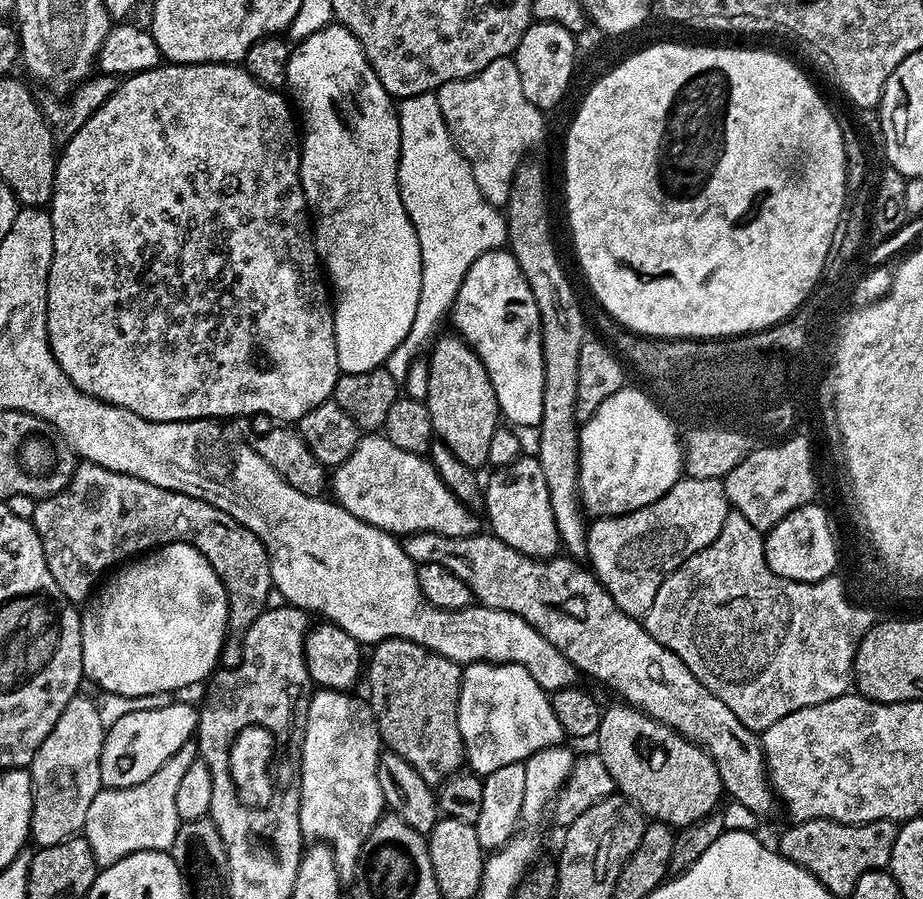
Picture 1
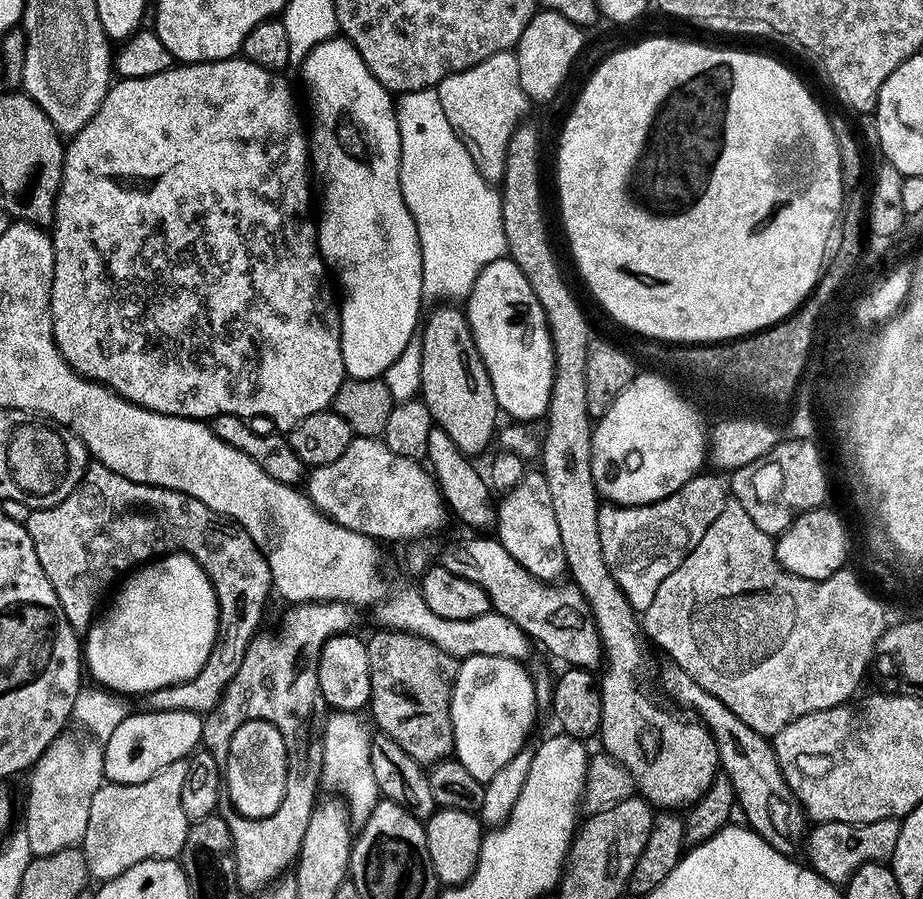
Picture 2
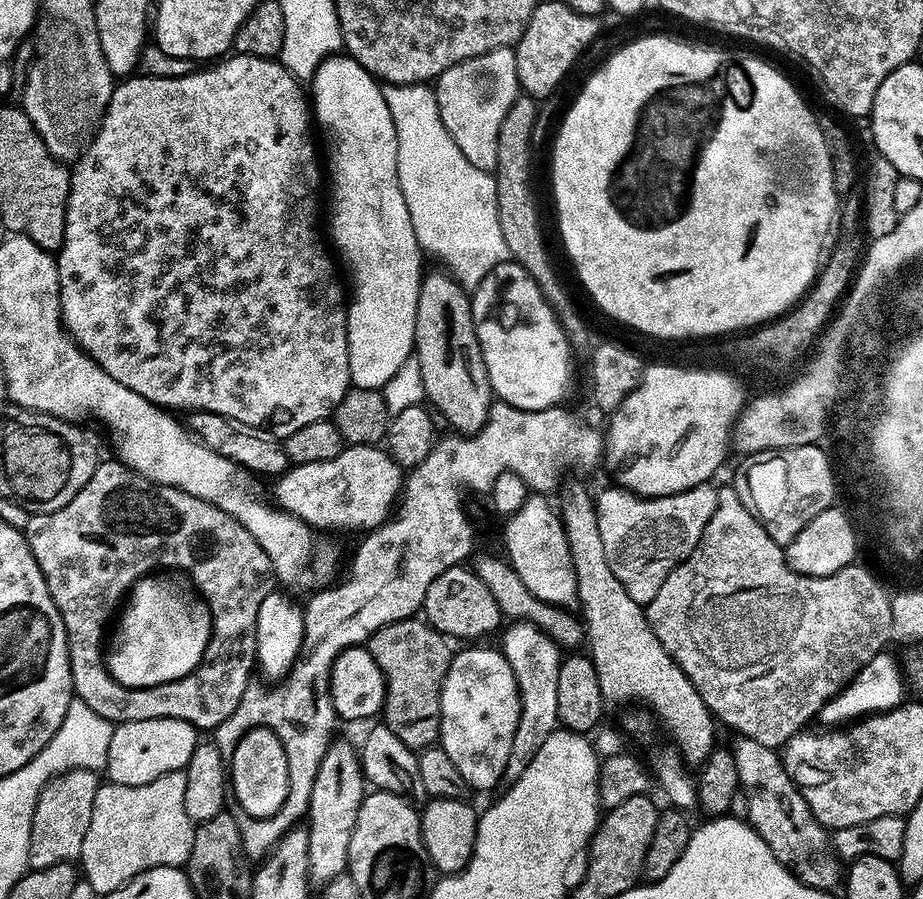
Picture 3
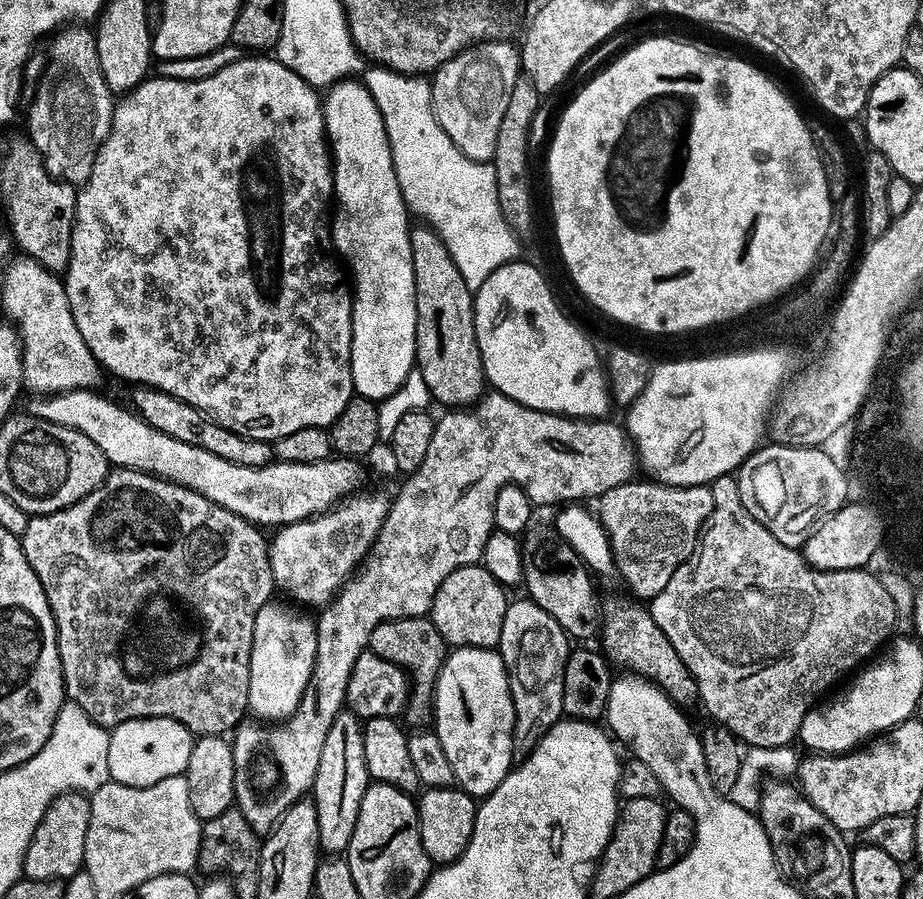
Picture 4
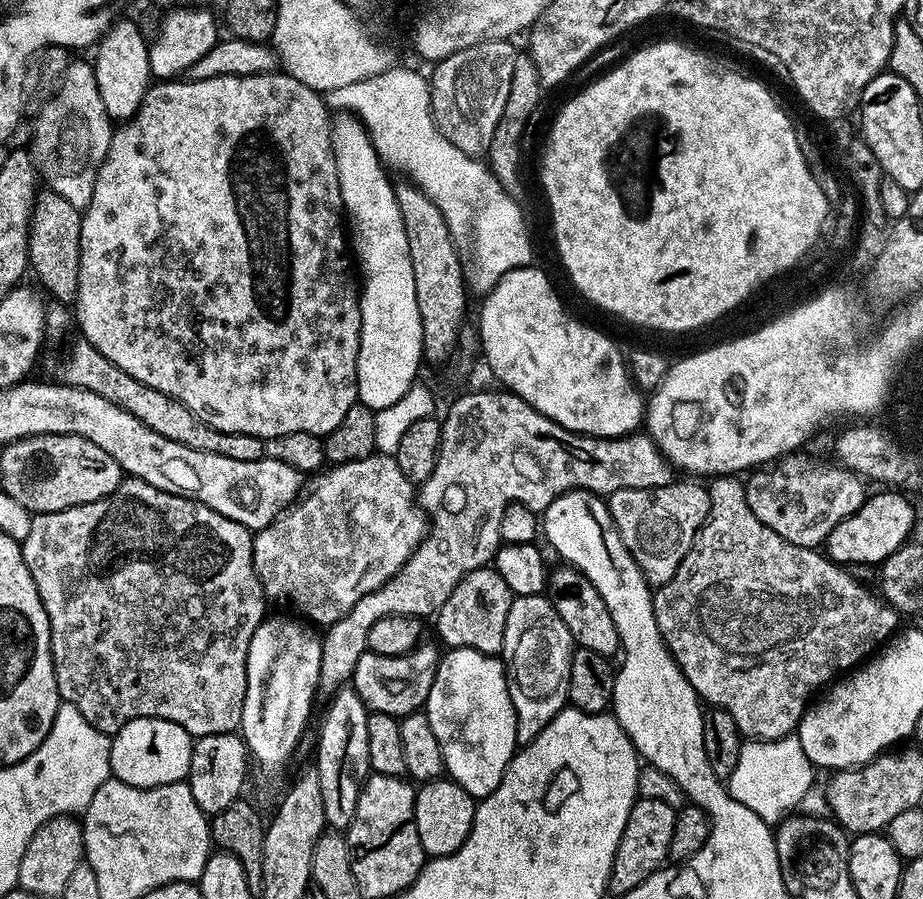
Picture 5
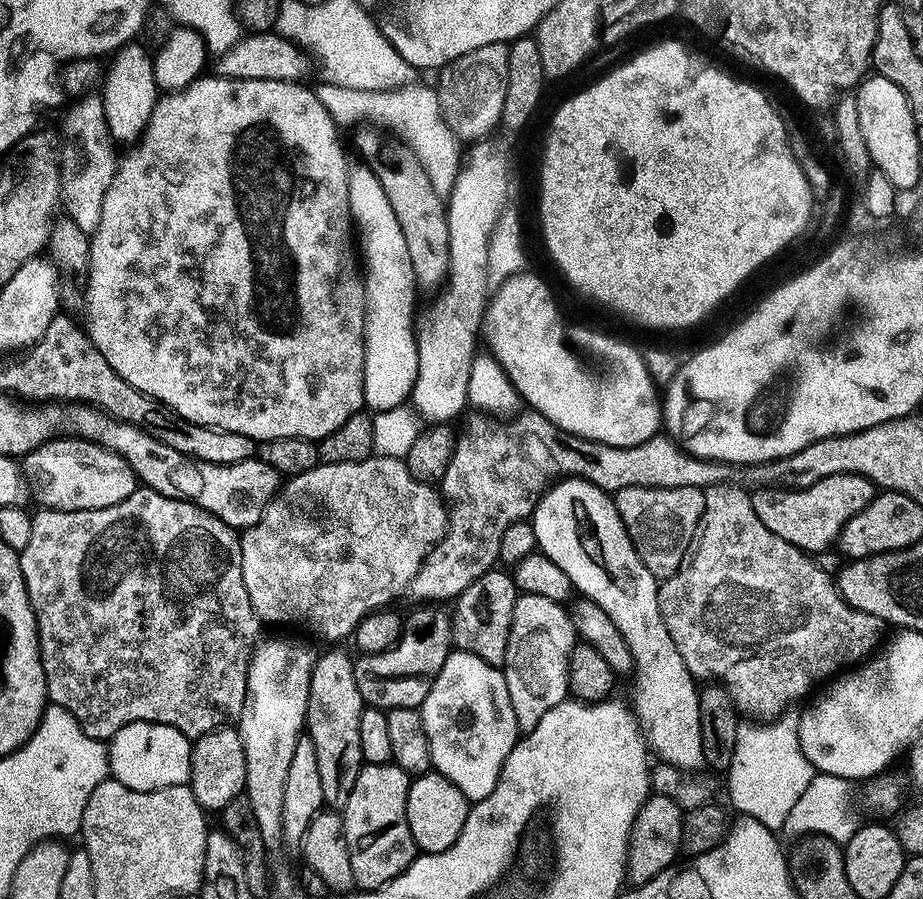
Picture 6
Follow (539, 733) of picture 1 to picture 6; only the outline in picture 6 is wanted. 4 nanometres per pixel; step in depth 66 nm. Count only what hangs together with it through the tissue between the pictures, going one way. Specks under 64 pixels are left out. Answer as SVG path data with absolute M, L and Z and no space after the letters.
M453 650L442 670L438 670L438 678L434 678L430 694L426 694L419 709L426 726L426 738L430 738L432 768L454 782L470 802L487 798L500 781L502 766L518 739L514 706L510 706L510 690L506 690L503 671L495 664L482 662L482 658L474 654Z

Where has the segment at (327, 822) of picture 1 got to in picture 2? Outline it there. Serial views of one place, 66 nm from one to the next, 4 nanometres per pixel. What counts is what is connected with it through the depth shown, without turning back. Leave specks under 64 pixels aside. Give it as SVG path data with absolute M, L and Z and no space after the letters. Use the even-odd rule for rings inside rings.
M355 712L331 713L332 717L324 724L324 734L319 737L322 744L322 766L319 783L328 787L332 794L342 794L348 806L349 817L362 822L374 810L380 796L374 782L374 769L370 766L370 746L373 733L364 725L363 715ZM344 792L344 793L340 793Z

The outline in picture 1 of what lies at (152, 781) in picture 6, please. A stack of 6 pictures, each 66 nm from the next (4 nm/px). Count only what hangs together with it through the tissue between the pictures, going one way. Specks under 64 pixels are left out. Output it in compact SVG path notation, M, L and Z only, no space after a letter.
M171 702L162 709L138 710L107 725L100 759L100 782L105 788L125 788L146 782L162 762L195 737L197 709L188 704Z

